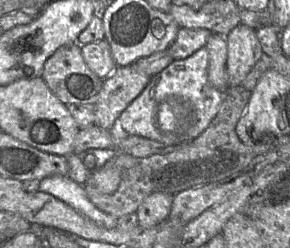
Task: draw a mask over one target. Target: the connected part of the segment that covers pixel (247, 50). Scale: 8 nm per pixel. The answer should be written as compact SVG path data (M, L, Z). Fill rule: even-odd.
M238 24L227 36L227 74L229 87L241 86L247 74L264 53L256 31Z

